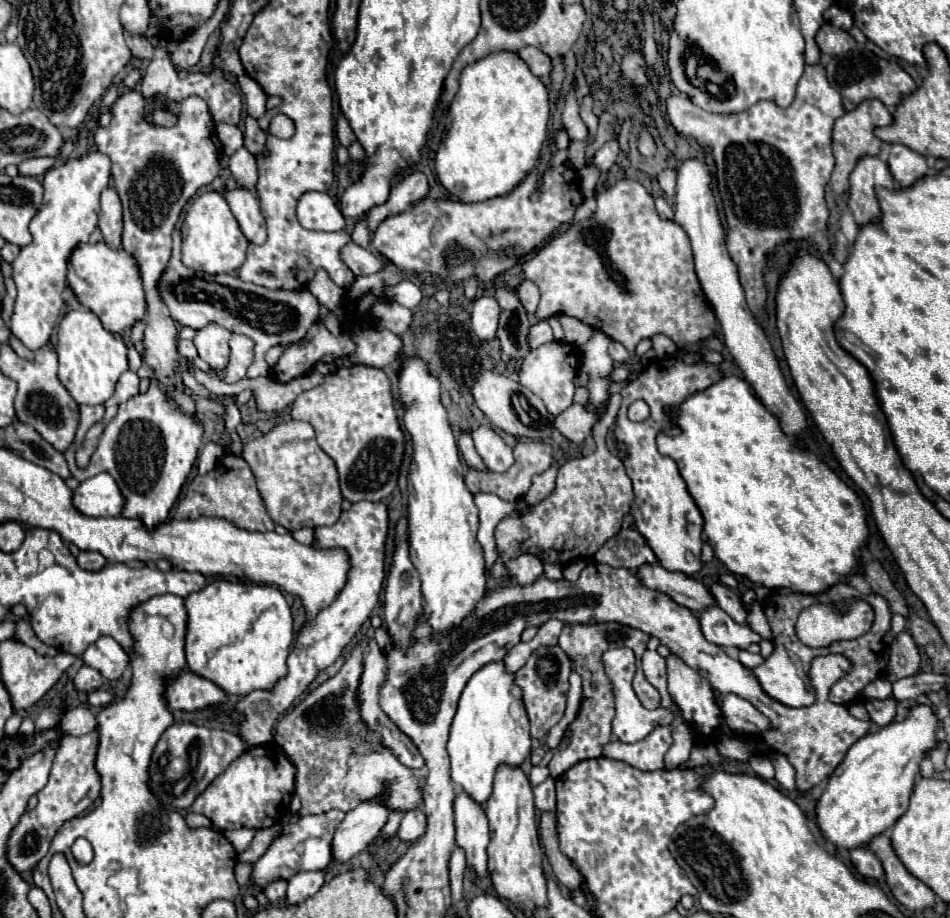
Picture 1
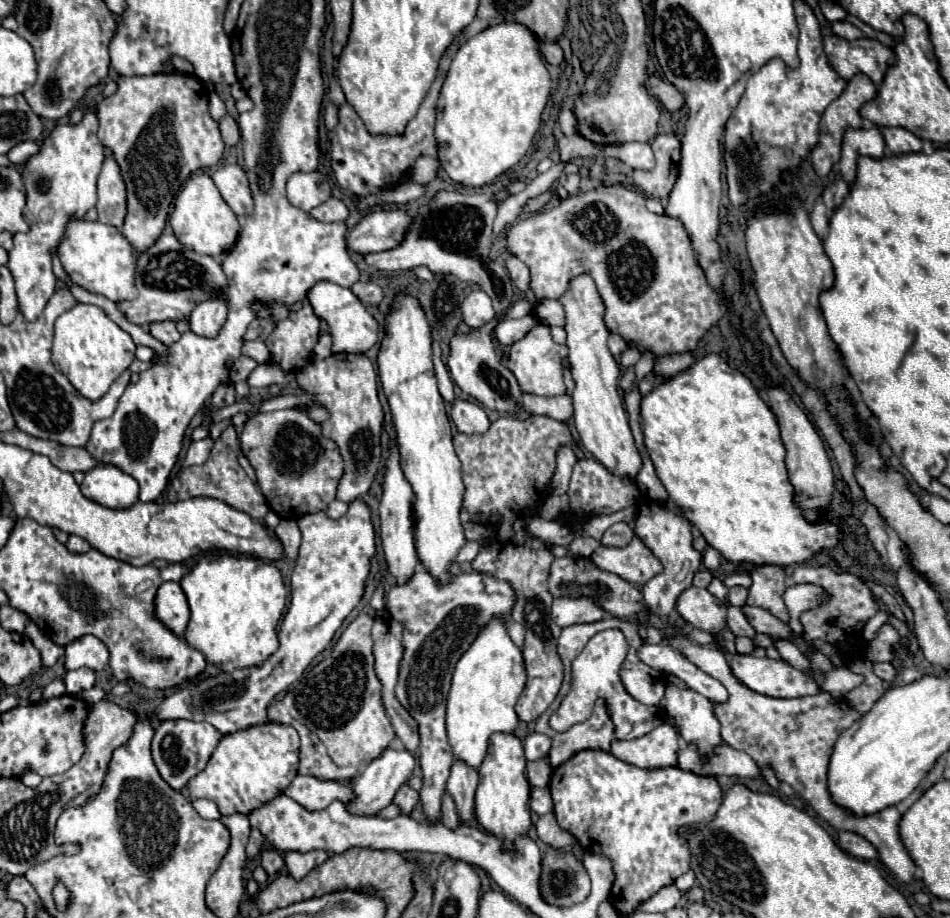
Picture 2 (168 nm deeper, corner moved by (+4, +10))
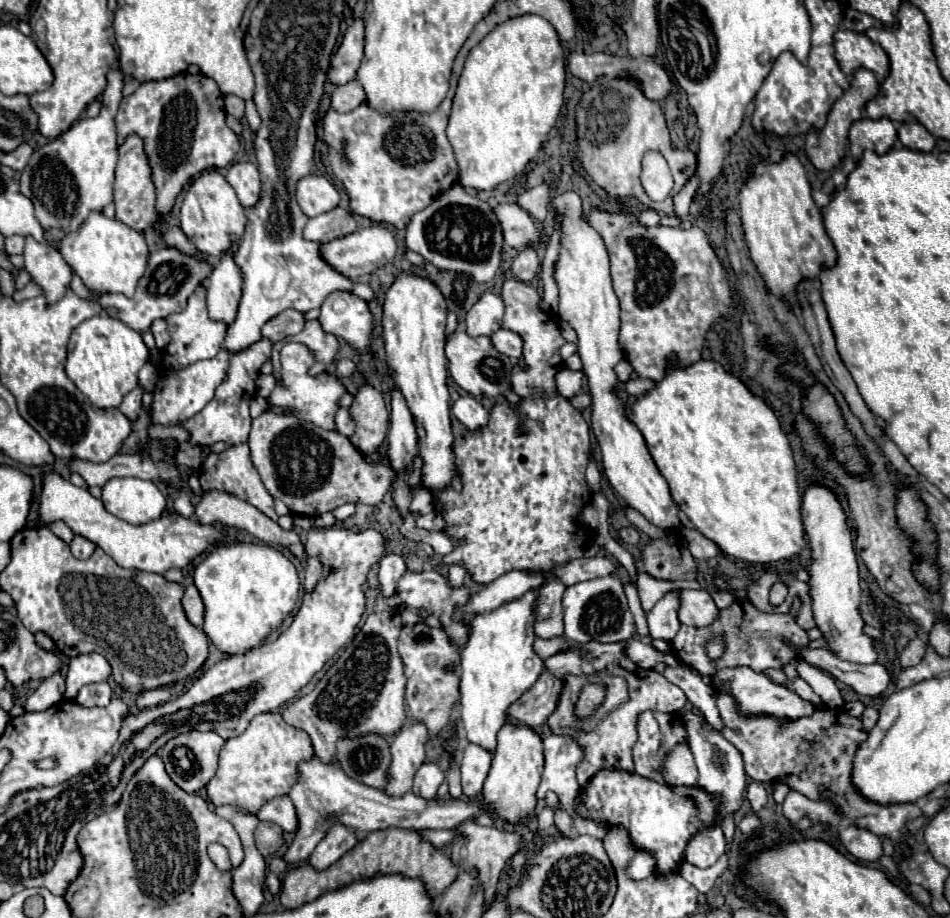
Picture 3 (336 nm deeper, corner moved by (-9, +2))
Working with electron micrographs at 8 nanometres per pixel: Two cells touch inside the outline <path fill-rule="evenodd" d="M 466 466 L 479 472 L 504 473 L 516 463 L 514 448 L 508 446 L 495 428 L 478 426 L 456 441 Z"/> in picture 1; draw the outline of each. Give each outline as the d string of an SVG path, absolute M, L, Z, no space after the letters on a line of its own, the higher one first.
M478 426L470 431L477 453L483 459L488 471L504 473L516 463L514 448L508 446L495 428Z
M464 432L456 443L468 468L478 470L479 472L488 471L483 459L481 459L481 456L477 453L471 433Z

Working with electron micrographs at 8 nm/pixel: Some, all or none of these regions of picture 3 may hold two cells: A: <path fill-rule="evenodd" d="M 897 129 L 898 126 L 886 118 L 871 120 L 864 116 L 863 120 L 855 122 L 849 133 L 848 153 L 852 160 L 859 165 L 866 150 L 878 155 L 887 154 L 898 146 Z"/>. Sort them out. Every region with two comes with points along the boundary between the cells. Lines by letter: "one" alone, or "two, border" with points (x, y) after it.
A: one

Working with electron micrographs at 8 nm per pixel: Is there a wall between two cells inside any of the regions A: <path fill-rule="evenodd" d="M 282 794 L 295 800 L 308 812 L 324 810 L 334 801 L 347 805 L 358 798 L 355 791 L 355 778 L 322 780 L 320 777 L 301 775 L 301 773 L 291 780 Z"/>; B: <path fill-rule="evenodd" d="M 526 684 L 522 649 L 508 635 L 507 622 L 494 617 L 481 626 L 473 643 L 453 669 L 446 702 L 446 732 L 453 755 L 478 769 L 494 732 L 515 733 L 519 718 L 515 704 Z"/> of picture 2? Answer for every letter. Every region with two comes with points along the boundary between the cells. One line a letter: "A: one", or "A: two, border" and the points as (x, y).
A: one
B: one

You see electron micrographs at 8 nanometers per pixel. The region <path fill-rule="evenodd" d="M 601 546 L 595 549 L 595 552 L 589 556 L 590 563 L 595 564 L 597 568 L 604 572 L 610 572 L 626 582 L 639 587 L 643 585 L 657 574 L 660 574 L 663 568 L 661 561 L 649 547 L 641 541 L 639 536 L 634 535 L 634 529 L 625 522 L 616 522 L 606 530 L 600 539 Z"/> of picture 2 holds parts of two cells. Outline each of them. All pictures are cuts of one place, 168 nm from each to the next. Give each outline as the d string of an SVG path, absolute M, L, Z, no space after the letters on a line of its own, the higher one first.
M616 522L606 530L600 542L602 546L615 546L616 548L624 548L633 539L634 529L625 522Z
M637 535L624 548L599 546L588 560L601 571L615 574L639 587L660 574L663 568L659 558Z

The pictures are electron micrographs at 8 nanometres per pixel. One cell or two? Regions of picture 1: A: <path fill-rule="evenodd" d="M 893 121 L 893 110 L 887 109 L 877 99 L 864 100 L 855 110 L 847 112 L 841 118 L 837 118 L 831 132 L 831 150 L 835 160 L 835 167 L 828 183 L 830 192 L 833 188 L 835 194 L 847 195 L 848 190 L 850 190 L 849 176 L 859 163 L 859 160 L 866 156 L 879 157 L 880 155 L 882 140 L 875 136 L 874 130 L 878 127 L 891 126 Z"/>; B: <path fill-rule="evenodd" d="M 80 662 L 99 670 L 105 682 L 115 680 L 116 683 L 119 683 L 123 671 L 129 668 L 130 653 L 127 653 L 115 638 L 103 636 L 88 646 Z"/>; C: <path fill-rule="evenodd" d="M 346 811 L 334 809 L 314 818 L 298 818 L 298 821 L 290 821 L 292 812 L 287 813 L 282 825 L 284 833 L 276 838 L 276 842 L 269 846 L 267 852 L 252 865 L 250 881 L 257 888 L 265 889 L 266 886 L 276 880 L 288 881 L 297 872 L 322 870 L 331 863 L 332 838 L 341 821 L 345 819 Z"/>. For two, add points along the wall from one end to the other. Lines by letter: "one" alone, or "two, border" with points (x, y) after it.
A: one
B: one
C: one

